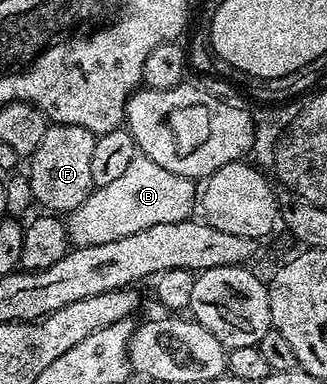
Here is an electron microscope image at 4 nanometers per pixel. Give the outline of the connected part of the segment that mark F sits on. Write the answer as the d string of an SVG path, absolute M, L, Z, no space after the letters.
M57 122L48 125L46 136L42 136L38 148L30 155L29 162L32 163L28 166L28 186L33 196L44 205L45 211L71 212L79 208L92 193L94 187L90 163L94 157L96 139L97 135L74 124Z

